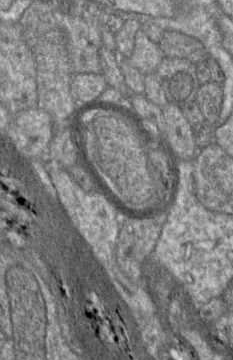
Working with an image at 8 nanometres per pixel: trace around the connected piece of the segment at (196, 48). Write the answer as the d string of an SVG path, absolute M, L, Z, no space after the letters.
M164 31L158 45L164 57L185 59L195 65L210 57L199 40L176 31Z

